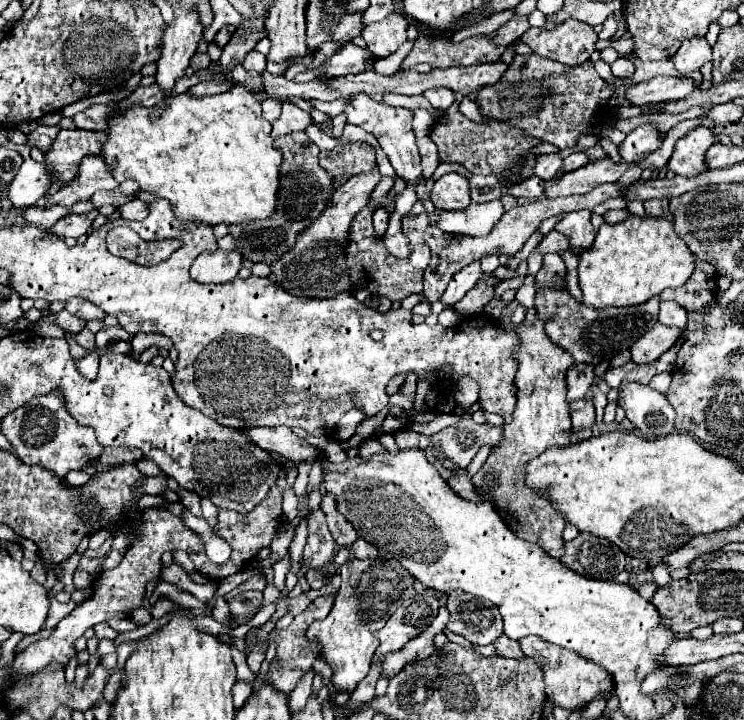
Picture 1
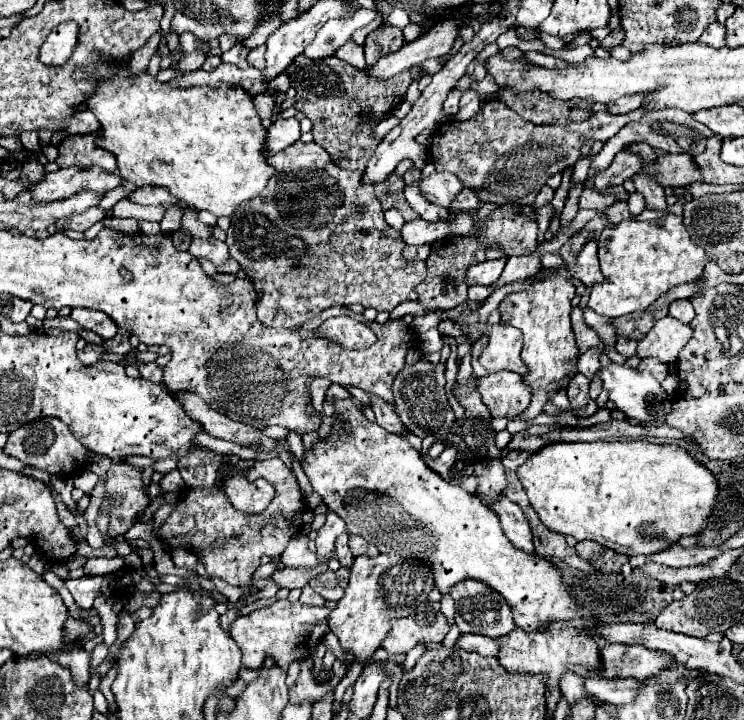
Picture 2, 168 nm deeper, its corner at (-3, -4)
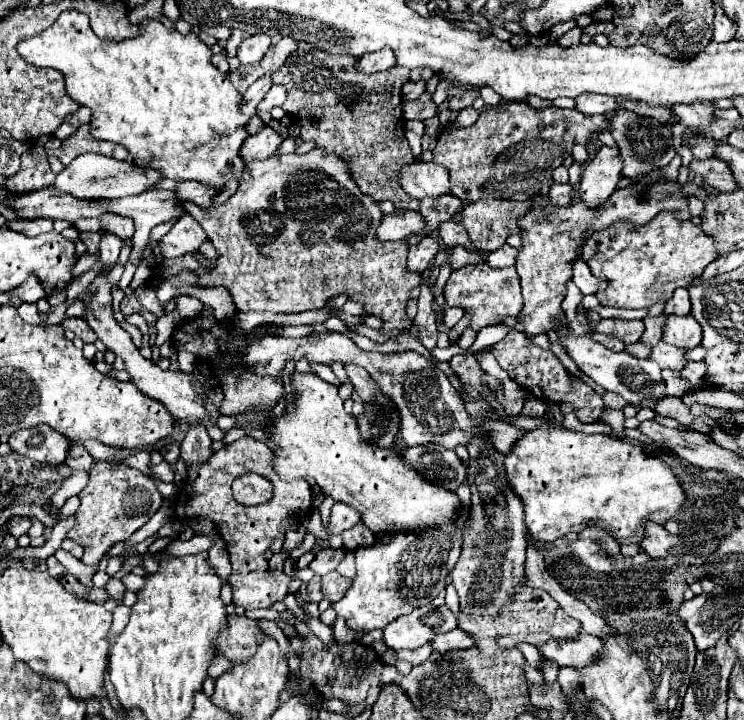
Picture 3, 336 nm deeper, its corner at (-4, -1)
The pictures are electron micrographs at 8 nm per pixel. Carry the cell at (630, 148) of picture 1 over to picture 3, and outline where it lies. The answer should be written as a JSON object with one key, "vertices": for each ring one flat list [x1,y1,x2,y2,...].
{"vertices":[[601,147,597,155,583,167,579,197,587,203,587,207,597,207,609,199,609,195,617,189,623,161,617,147]]}

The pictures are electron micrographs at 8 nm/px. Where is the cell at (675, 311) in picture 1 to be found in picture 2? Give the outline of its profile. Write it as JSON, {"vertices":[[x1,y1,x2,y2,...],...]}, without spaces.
{"vertices":[[674,300,670,304,670,316,684,324,690,324,690,320,694,318,694,308,692,308,690,300]]}

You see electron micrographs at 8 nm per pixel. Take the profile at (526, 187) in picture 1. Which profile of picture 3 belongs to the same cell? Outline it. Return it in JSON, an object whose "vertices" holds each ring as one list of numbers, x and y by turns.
{"vertices":[[553,183,549,193,547,193,547,199,553,203,553,205,563,205,567,207,571,203,571,187,565,185,565,183]]}

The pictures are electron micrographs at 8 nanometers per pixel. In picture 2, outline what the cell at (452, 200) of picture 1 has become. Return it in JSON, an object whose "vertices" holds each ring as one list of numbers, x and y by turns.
{"vertices":[[432,172,430,176,422,176,420,180,420,192,422,196,436,204,436,206,444,206,448,208,452,198,462,190,464,186,460,184,460,180,456,180,456,176,452,176,452,172]]}

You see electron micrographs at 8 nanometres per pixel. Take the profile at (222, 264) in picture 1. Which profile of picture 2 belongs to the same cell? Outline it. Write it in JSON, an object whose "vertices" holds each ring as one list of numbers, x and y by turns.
{"vertices":[[192,238,190,254,196,258,208,258,218,266,228,260,228,246,216,238]]}

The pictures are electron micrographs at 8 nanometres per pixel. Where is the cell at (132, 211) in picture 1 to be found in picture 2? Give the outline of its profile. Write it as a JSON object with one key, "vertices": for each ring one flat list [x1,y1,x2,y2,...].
{"vertices":[[170,206,165,210,163,219,160,221,160,228,163,232,173,233,181,228,181,217,183,209,178,206]]}

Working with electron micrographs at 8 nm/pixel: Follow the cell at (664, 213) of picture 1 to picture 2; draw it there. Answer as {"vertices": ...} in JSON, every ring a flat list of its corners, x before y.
{"vertices":[[642,170,636,172,634,176,634,186,636,190,646,198,646,206,650,210,668,210,668,204,666,204,666,196,664,196,664,188,652,180,650,176,646,176]]}

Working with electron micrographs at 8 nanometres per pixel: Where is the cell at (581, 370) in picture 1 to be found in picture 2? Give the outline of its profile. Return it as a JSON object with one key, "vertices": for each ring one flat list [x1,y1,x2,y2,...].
{"vertices":[[588,348,584,354,578,356,578,372,588,376,590,380,596,374,596,368,600,368,600,348]]}

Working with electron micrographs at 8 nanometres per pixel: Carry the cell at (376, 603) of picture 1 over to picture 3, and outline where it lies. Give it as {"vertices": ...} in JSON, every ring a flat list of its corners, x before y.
{"vertices":[[379,533,373,547,357,549,357,575,345,597,331,607,343,617,347,627,359,633,383,629,397,617,411,613,417,605,427,605,445,589,445,561,451,549,447,535,403,535]]}

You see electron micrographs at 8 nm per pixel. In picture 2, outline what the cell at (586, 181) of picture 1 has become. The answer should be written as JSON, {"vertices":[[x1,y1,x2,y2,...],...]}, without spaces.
{"vertices":[[688,154,660,156,654,166,646,166,644,170,662,186,690,186,694,182,704,182,700,168]]}

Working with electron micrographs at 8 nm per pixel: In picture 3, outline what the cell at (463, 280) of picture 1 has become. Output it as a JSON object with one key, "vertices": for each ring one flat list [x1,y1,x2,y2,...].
{"vertices":[[503,245,501,249,489,253,487,259,485,259,485,263,493,265,493,267,511,267,511,265,515,265,517,253,519,253,519,251,513,249,511,245]]}

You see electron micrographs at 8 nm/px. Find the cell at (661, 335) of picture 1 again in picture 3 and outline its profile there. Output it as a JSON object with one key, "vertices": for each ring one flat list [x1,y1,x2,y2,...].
{"vertices":[[667,315,661,341,681,349,697,347,701,343,701,327,691,315]]}

